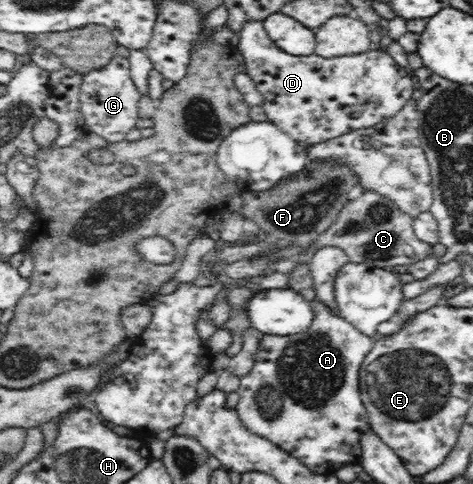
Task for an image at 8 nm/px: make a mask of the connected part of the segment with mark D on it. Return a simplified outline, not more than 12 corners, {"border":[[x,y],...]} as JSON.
{"border":[[262,21],[236,51],[268,122],[307,148],[396,116],[385,50],[295,56]]}

